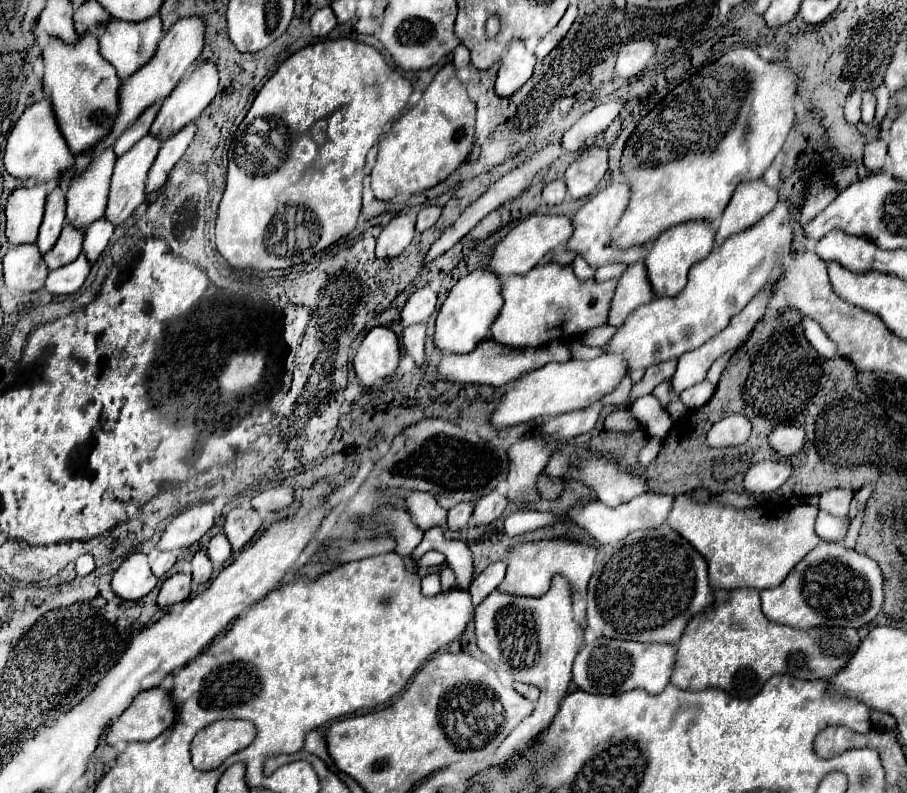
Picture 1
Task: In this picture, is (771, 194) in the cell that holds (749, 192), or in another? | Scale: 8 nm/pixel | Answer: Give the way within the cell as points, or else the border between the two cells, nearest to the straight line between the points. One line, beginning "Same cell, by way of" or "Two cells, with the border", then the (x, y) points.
Same cell, by way of (760, 188)

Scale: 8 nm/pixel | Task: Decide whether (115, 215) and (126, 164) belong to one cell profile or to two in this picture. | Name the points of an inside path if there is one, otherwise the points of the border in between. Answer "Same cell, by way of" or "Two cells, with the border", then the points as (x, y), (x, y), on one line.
Same cell, by way of (115, 197)

